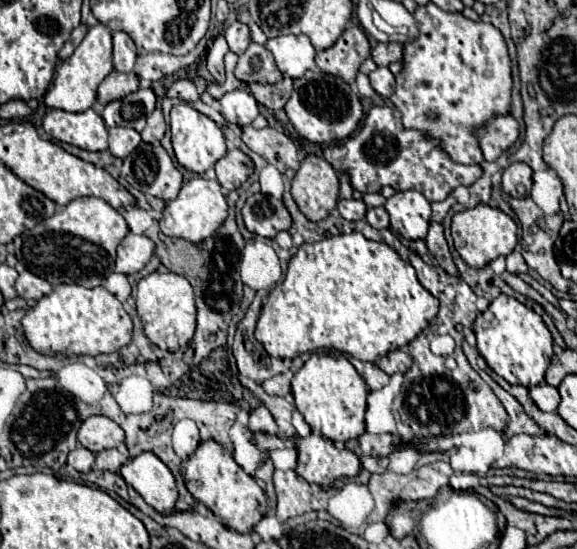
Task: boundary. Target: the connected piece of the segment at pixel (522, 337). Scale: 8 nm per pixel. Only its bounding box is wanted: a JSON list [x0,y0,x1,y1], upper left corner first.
[474,294,554,386]

